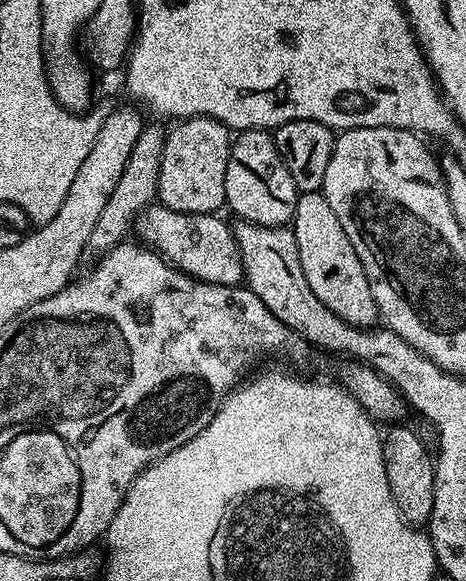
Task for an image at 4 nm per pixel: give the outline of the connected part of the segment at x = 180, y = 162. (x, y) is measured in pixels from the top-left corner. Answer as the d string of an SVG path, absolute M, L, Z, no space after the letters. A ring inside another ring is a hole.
M191 116L166 134L166 145L160 162L157 199L166 208L188 214L211 214L226 202L224 178L232 143L231 129L210 116Z

